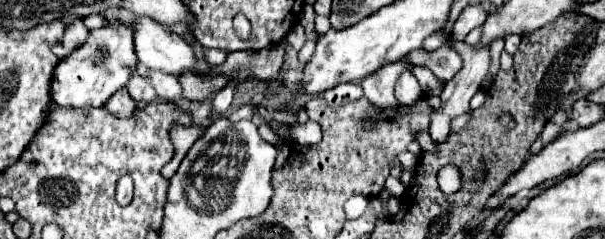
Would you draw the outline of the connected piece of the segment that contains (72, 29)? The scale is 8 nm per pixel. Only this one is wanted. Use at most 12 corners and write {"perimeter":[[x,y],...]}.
{"perimeter":[[81,18],[67,24],[53,54],[65,58],[85,42],[89,30]]}

